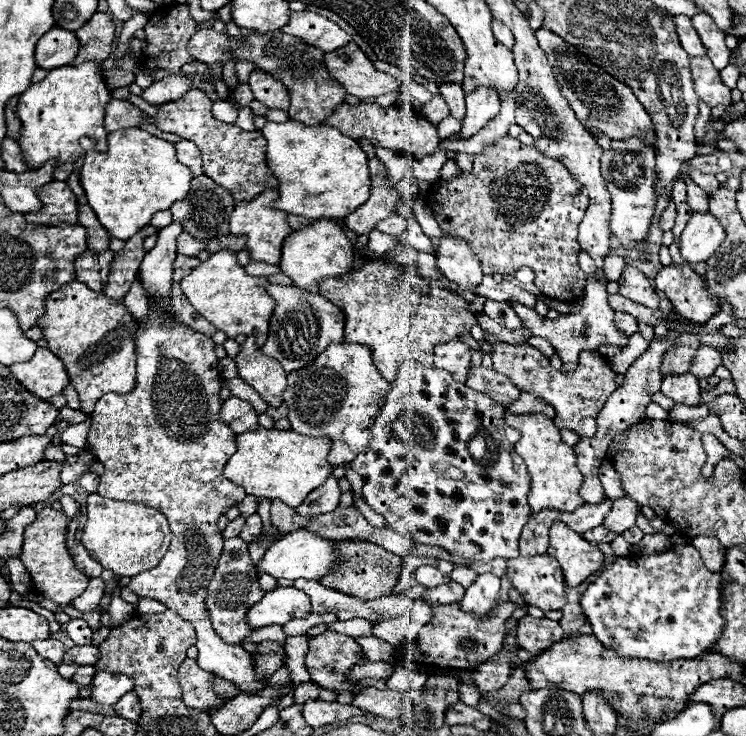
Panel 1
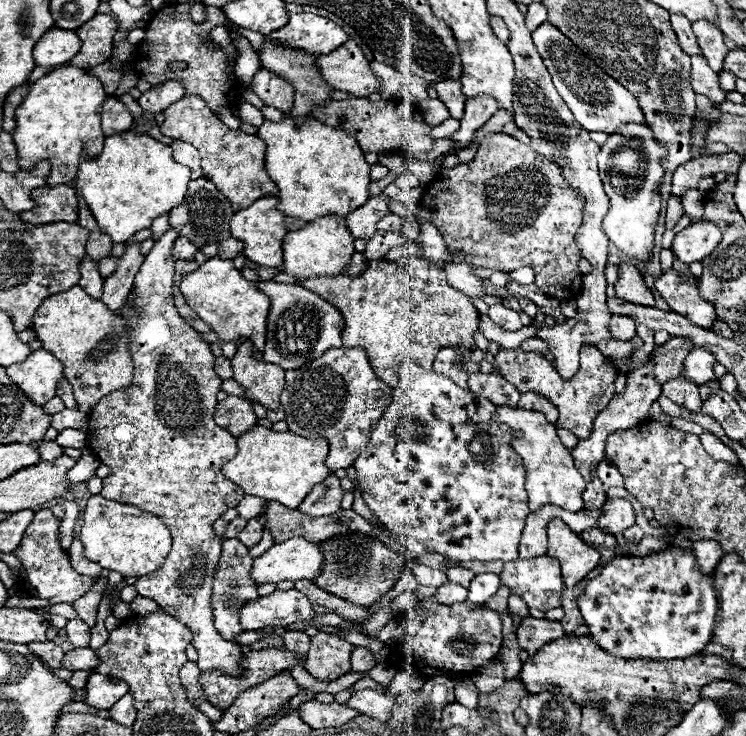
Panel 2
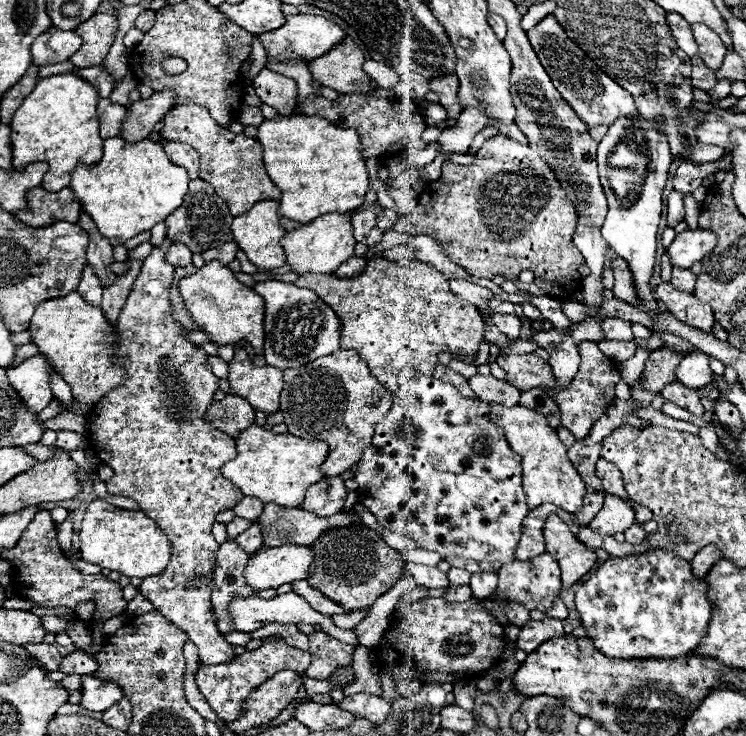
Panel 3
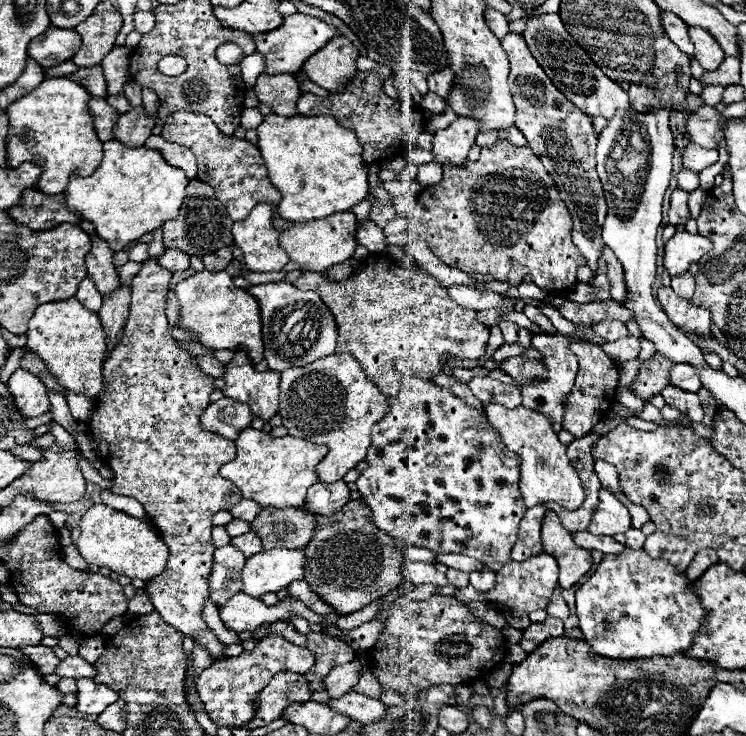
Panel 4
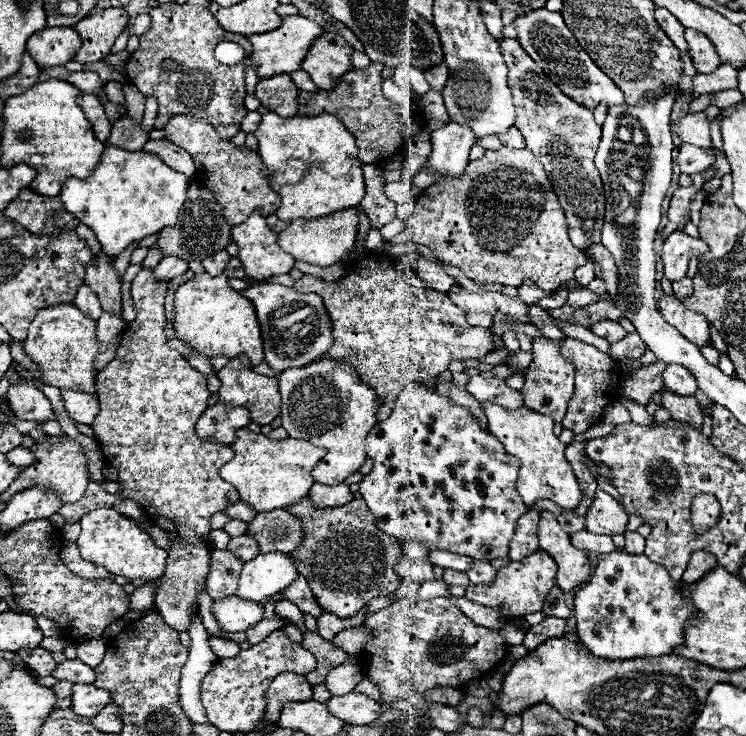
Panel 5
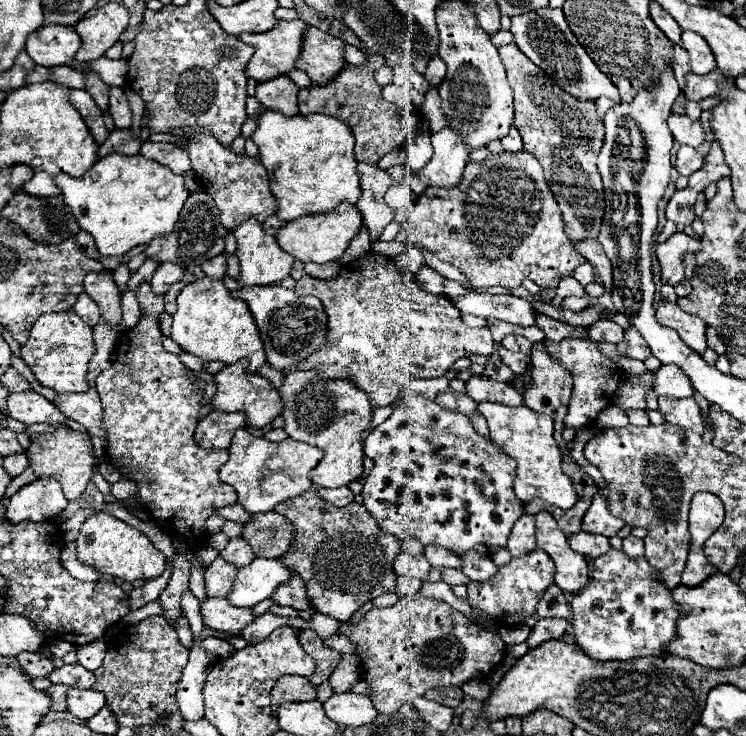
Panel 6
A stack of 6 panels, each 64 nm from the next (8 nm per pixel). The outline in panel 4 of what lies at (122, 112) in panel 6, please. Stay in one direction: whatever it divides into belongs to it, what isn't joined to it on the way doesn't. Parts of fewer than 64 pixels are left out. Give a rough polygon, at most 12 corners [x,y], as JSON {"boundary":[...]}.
{"boundary":[[114,46],[102,60],[108,94],[120,94],[128,82],[128,54]]}

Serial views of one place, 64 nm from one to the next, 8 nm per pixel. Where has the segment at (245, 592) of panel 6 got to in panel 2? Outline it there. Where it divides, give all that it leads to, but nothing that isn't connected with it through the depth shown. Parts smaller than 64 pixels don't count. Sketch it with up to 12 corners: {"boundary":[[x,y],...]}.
{"boundary":[[290,538],[254,560],[256,584],[314,580],[324,564],[318,542]]}

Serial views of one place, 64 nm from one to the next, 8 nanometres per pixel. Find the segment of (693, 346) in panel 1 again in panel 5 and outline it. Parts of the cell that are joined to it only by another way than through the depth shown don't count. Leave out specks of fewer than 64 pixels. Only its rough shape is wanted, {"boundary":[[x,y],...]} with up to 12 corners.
{"boundary":[[668,364],[634,370],[620,394],[646,406],[662,386]]}

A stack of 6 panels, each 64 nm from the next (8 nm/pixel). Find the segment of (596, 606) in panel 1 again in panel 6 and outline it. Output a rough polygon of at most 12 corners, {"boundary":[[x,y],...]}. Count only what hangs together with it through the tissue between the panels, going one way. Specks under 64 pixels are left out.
{"boundary":[[610,550],[574,596],[596,660],[660,656],[680,606],[646,558]]}

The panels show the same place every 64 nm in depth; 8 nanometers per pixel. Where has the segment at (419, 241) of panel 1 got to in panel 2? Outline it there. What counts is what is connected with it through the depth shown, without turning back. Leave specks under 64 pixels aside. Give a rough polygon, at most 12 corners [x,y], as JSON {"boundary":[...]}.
{"boundary":[[414,216],[402,224],[402,234],[410,242],[418,242],[420,224]]}

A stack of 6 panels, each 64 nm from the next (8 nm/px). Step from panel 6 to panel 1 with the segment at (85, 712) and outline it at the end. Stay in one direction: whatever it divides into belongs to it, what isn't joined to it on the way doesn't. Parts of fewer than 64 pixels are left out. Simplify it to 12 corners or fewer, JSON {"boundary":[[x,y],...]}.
{"boundary":[[98,672],[92,700],[112,706],[130,690],[126,674]]}

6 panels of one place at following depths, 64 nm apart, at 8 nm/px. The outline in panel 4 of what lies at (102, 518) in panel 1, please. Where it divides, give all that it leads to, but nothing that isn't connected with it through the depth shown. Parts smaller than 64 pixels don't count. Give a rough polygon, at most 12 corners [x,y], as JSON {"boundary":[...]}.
{"boundary":[[94,504],[76,542],[88,564],[150,580],[168,546],[144,520]]}

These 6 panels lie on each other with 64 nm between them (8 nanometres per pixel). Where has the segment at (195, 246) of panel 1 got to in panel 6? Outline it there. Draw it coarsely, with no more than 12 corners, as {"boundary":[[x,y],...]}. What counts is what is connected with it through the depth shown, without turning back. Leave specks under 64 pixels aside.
{"boundary":[[162,262],[152,276],[156,294],[164,294],[184,274],[184,268]]}

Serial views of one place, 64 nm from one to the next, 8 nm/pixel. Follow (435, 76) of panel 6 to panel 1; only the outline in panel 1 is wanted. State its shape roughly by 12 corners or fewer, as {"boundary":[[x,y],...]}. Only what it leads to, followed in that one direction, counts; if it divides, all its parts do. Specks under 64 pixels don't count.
{"boundary":[[440,84],[450,116],[464,120],[466,104],[460,84]]}

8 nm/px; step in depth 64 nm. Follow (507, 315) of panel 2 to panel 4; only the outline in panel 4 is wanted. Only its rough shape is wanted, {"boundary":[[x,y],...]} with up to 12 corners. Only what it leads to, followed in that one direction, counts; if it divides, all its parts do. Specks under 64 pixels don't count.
{"boundary":[[498,320],[498,328],[506,344],[518,342],[518,326]]}

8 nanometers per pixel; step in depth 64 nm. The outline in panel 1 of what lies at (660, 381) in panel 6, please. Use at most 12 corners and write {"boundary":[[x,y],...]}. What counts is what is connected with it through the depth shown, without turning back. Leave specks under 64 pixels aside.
{"boundary":[[700,346],[690,374],[708,378],[722,364],[722,350]]}

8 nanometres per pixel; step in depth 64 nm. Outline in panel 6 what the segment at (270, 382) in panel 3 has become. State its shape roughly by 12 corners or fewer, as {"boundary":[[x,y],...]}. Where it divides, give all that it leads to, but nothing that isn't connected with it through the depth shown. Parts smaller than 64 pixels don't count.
{"boundary":[[248,360],[214,378],[214,410],[246,412],[262,428],[282,414],[274,384],[246,374]]}

